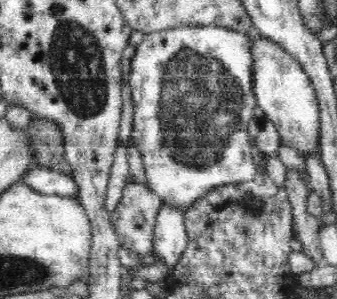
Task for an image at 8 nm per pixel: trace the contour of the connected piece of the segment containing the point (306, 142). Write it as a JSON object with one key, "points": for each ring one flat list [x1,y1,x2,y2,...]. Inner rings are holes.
{"points":[[259,37,252,45,252,72,257,106,276,125,281,145,293,146,306,159,320,155,319,103,315,88,303,66,285,48]]}

